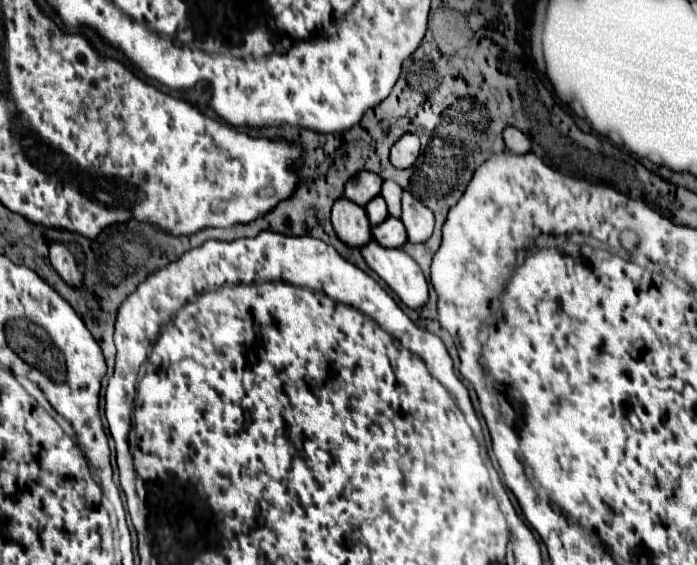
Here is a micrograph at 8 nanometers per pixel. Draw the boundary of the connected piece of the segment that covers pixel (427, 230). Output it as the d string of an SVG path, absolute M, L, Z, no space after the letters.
M403 192L401 222L407 228L409 242L425 242L433 232L433 214L413 194Z

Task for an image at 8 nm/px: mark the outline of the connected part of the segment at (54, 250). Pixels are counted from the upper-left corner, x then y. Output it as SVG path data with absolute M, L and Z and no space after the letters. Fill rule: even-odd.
M51 242L49 246L49 258L51 258L51 264L55 266L55 270L61 274L61 278L73 286L79 286L79 278L81 278L81 272L79 272L75 258L65 244L61 242Z

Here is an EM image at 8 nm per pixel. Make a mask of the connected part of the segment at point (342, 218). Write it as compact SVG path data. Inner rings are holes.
M347 198L335 200L331 222L337 236L349 246L363 246L371 238L371 224L365 208Z

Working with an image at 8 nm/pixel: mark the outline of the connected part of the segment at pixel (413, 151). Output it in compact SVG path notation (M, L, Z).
M407 132L391 146L391 164L397 168L411 166L419 156L419 138L413 132Z

